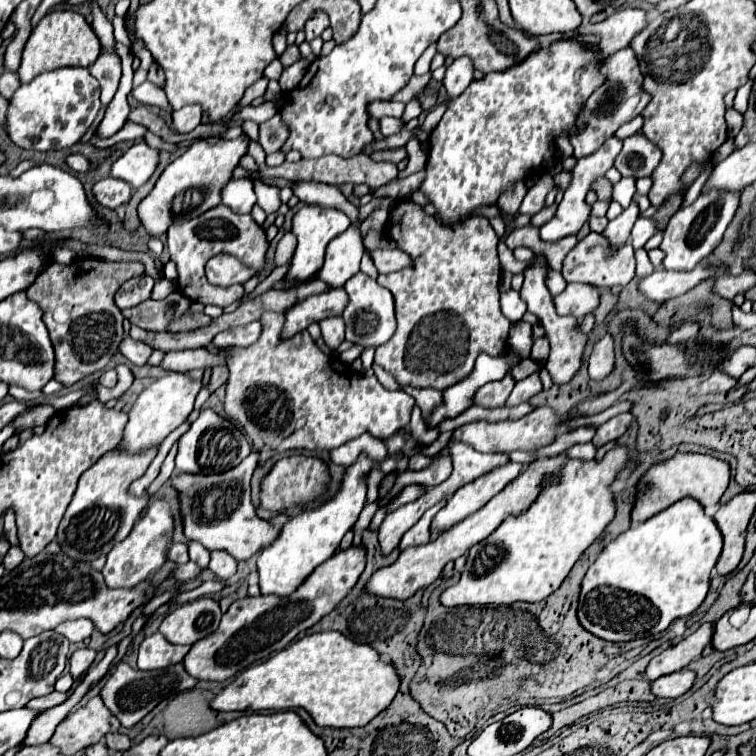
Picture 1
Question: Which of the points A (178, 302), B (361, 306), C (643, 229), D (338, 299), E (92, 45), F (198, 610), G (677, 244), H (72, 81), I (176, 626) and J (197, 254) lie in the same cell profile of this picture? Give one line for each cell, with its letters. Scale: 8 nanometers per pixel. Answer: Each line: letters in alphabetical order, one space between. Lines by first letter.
A
B
C
D
E
F I
G
H
J

